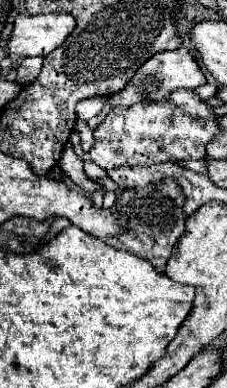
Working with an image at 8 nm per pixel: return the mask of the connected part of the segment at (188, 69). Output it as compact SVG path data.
M185 47L175 49L175 51L161 51L161 53L153 55L149 61L145 61L145 63L137 69L137 73L133 75L133 79L127 83L127 87L125 87L123 91L115 93L115 95L111 95L109 105L105 105L105 109L103 109L97 117L93 117L91 121L87 121L87 123L89 123L91 129L95 129L95 127L103 121L103 117L105 117L115 105L125 105L125 107L129 107L129 105L135 105L135 103L145 101L145 99L149 99L149 101L161 101L161 99L165 99L165 97L167 97L171 91L175 91L175 89L181 89L181 87L185 87L185 89L195 89L195 87L199 87L199 85L203 85L203 83L205 83L205 75L203 75L203 71L199 69L199 65L195 63L193 55L191 55Z

